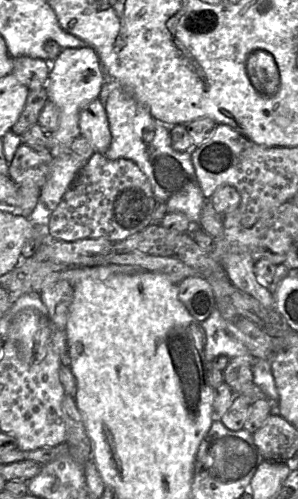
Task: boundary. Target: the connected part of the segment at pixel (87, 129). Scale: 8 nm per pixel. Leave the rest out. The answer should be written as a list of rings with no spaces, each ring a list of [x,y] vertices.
[[[97,98],[87,104],[79,115],[80,135],[87,139],[95,152],[105,154],[111,144],[111,132],[107,120],[107,115],[103,104]]]

